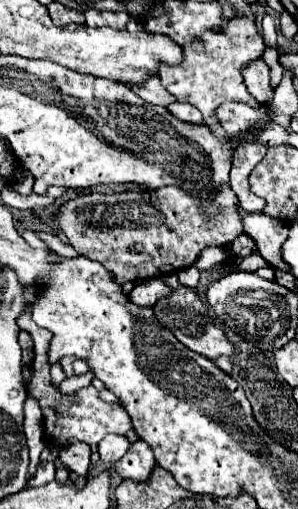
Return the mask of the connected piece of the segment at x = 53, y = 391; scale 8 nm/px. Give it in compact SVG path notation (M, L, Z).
M23 312L19 316L19 326L31 334L35 342L35 358L31 362L31 378L27 382L27 394L37 398L41 410L43 410L43 428L47 443L55 442L57 446L67 446L73 442L85 442L85 444L99 444L103 436L107 434L125 434L131 430L131 420L121 404L107 404L99 398L99 390L95 386L81 388L73 394L65 394L59 390L59 386L51 384L49 378L49 360L47 360L47 350L51 342L51 332L37 326L31 320L31 312Z

